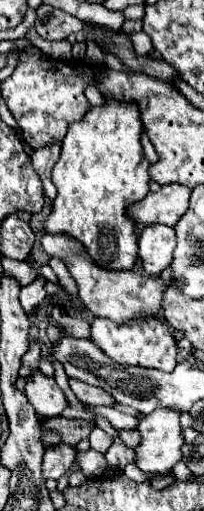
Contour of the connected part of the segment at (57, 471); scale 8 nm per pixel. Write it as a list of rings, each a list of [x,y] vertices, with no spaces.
[[[61,444],[53,450],[47,450],[43,456],[43,478],[61,478],[71,468],[75,454],[75,446],[69,444]]]

